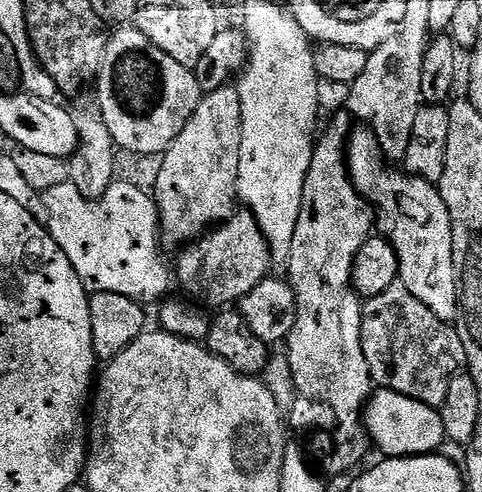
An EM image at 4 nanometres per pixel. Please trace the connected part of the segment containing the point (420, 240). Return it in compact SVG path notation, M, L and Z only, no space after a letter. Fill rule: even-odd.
M356 128L360 129L353 131L352 142L346 145L346 168L353 187L374 210L374 225L379 236L385 237L398 255L399 284L405 285L414 299L422 299L438 319L455 322L460 312L460 297L456 294L452 220L446 203L442 203L439 188L431 181L389 167L371 129Z

